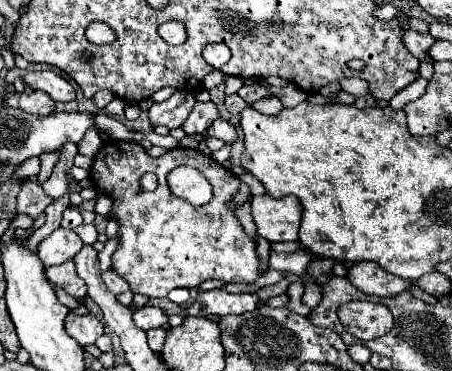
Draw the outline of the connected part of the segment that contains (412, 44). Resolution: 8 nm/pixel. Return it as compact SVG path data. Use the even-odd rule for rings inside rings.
M407 29L407 31L403 31L403 41L415 59L419 59L421 63L431 63L429 47L435 43L435 39L429 33L423 35L423 33L417 33L413 29Z

